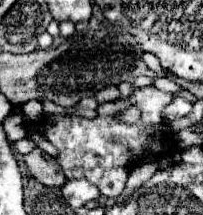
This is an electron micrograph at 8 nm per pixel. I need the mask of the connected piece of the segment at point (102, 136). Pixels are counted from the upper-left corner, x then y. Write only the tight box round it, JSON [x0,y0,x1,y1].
[41,87,177,197]

